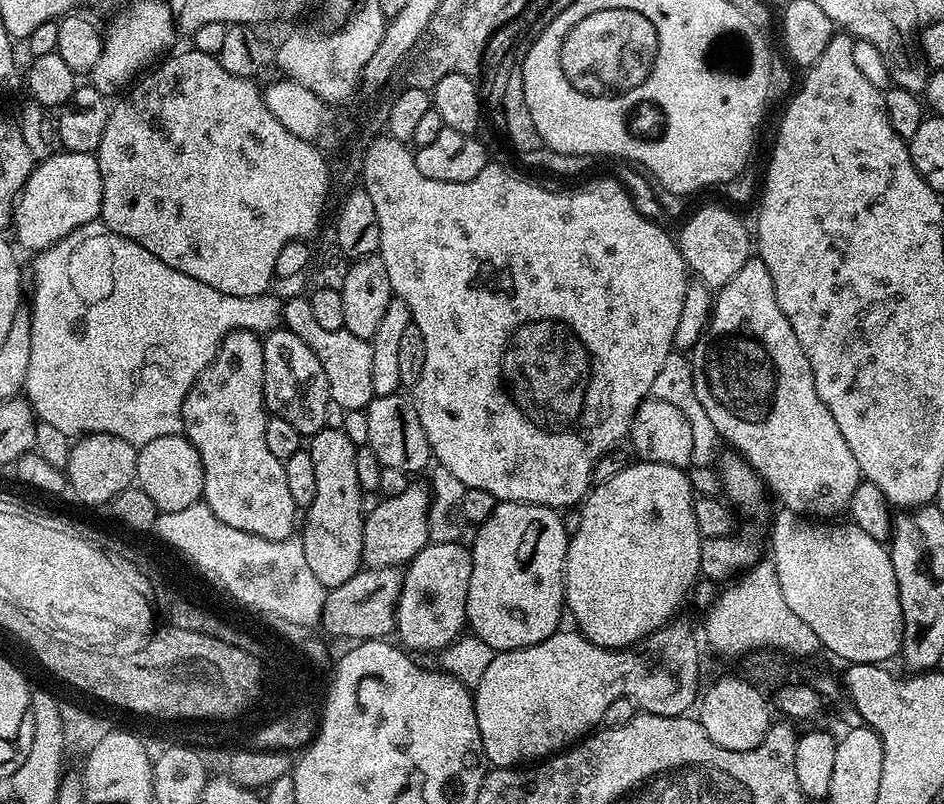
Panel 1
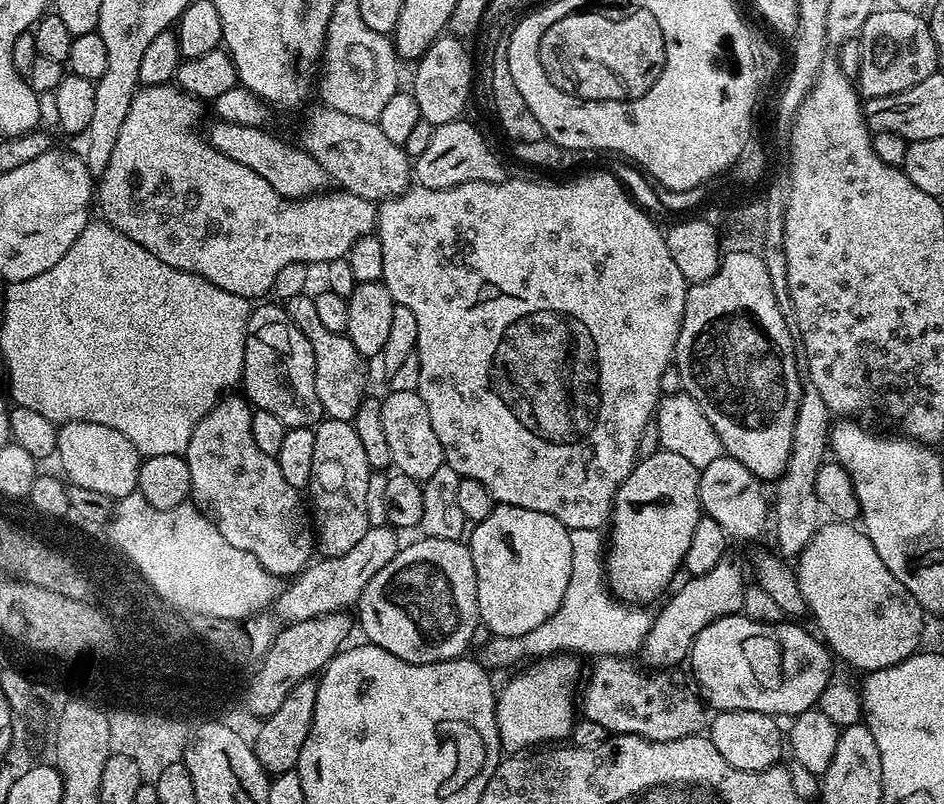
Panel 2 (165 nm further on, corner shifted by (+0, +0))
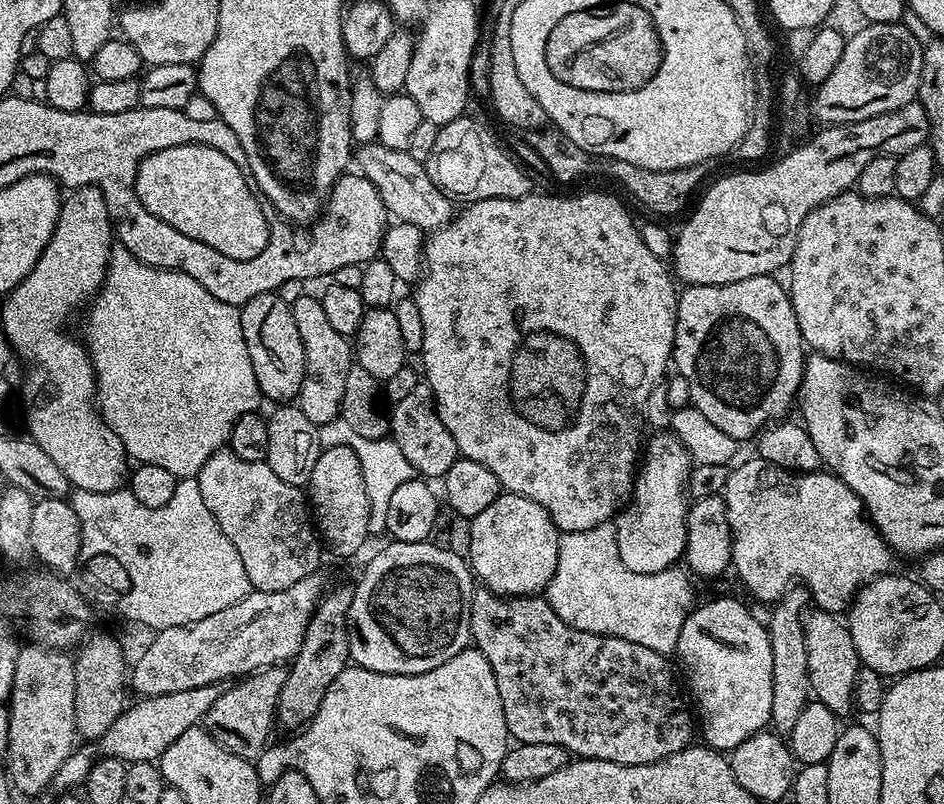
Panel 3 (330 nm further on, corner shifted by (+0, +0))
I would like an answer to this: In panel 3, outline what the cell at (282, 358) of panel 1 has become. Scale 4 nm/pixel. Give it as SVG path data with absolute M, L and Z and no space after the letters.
M279 291L258 294L240 308L242 338L246 338L246 350L250 350L250 366L254 366L254 378L265 401L292 402L300 395L304 377L304 351L302 338L298 338L298 326L294 326L292 306L280 297Z

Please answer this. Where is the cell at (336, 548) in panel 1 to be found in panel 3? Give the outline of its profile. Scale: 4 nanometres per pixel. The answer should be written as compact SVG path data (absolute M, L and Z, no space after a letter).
M346 446L325 448L314 464L306 485L308 498L316 517L316 529L325 549L336 556L356 555L370 538L369 498L361 466L354 450Z

